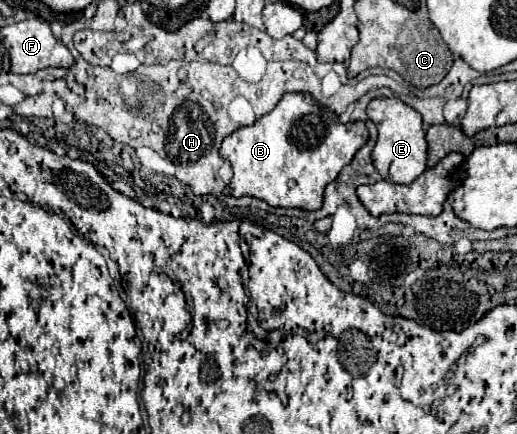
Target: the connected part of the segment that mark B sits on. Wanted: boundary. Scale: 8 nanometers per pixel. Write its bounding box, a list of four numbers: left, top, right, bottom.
[220,94,368,210]

